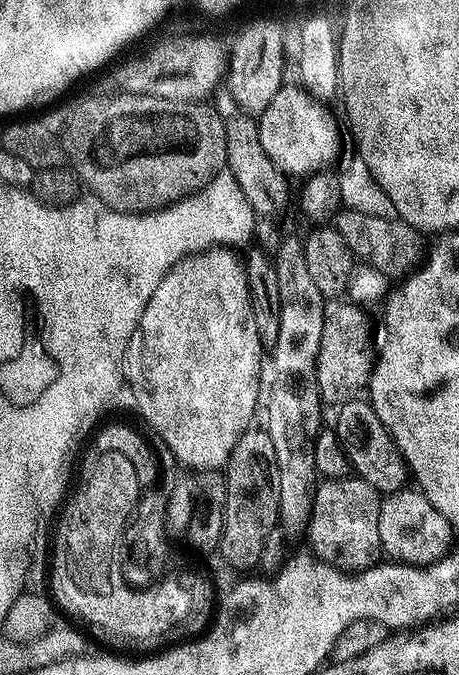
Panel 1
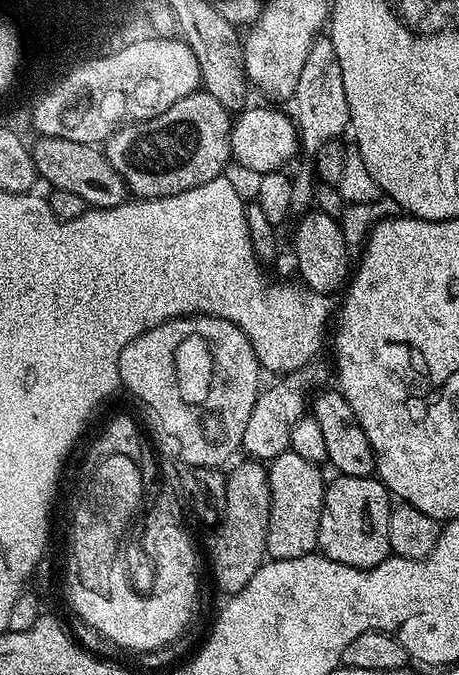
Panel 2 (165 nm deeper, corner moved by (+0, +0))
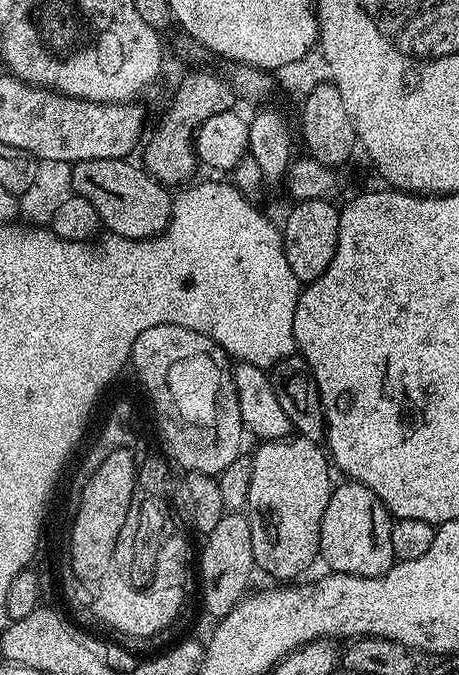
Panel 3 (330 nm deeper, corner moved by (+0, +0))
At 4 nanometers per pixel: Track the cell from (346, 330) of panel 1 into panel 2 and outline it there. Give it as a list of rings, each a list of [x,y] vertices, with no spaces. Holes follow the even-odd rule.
[[[317,358],[311,364],[302,366],[298,370],[283,373],[277,379],[280,381],[270,385],[269,388],[268,385],[261,387],[260,393],[256,395],[254,410],[250,410],[250,419],[246,422],[246,430],[242,430],[240,447],[245,457],[257,462],[270,462],[281,456],[283,452],[289,451],[293,426],[309,411],[310,397],[317,389],[324,386],[319,386],[319,384],[330,380],[329,365],[327,368],[322,360]]]

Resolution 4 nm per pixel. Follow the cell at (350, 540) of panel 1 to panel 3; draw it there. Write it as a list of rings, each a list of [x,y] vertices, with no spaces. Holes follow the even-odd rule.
[[[337,483],[326,506],[320,527],[320,555],[333,572],[355,576],[384,576],[396,560],[390,546],[390,530],[394,519],[388,507],[365,484]]]

